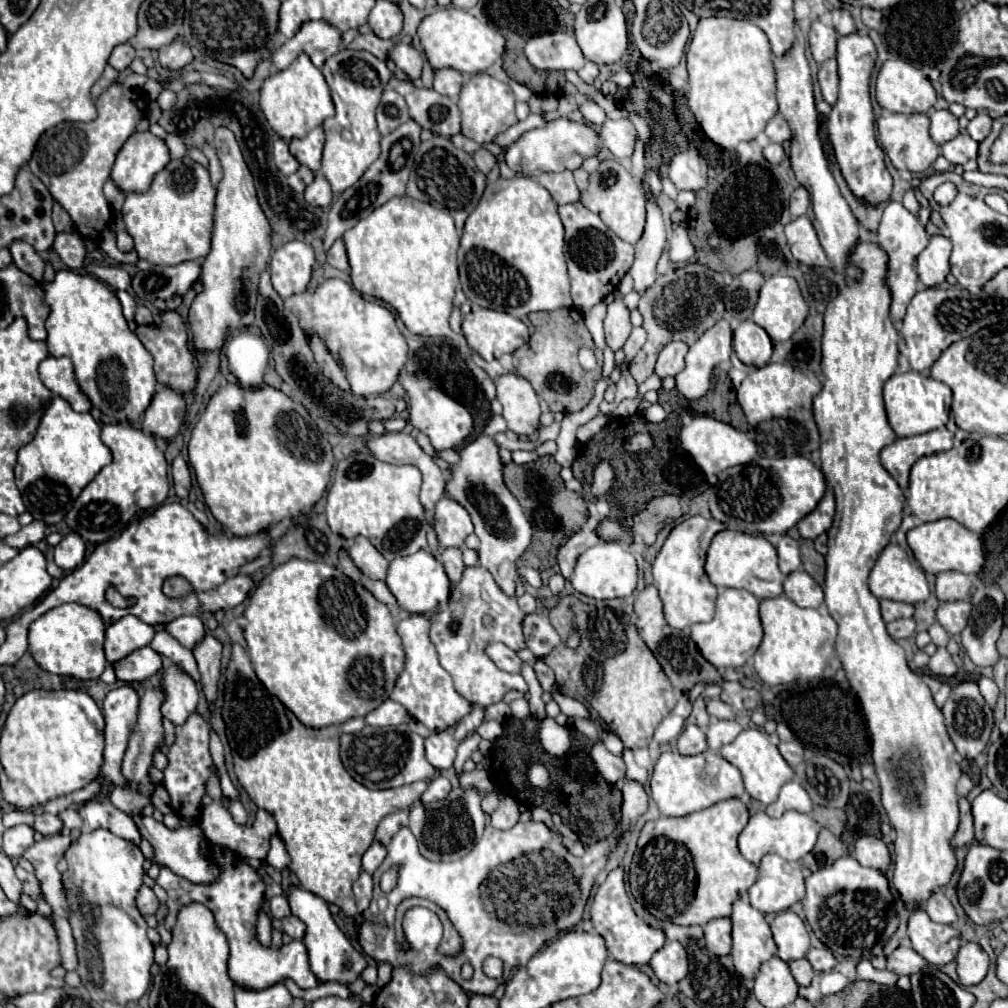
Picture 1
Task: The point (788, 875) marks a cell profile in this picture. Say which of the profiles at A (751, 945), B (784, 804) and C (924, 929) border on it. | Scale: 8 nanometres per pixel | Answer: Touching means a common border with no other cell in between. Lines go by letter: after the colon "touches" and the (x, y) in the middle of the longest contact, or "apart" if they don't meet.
A: touches (753, 906)
B: apart
C: apart

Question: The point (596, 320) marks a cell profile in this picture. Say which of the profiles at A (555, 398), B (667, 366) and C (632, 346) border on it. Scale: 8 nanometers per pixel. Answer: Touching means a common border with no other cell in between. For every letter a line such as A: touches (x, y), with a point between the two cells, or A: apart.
A: touches (590, 333)
B: apart
C: apart

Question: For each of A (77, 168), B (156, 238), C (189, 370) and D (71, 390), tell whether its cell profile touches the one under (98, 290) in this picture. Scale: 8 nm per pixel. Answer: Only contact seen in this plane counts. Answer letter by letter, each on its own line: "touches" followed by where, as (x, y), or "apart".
A: apart
B: apart
C: touches (149, 354)
D: touches (76, 378)

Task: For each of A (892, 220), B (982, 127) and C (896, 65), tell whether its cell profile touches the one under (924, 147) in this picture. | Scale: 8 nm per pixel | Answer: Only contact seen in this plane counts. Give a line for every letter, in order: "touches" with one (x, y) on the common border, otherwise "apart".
A: apart
B: apart
C: touches (891, 111)

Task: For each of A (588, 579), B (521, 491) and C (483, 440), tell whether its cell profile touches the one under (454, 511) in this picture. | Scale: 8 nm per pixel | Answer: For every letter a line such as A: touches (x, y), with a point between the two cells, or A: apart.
A: apart
B: apart
C: touches (463, 508)

